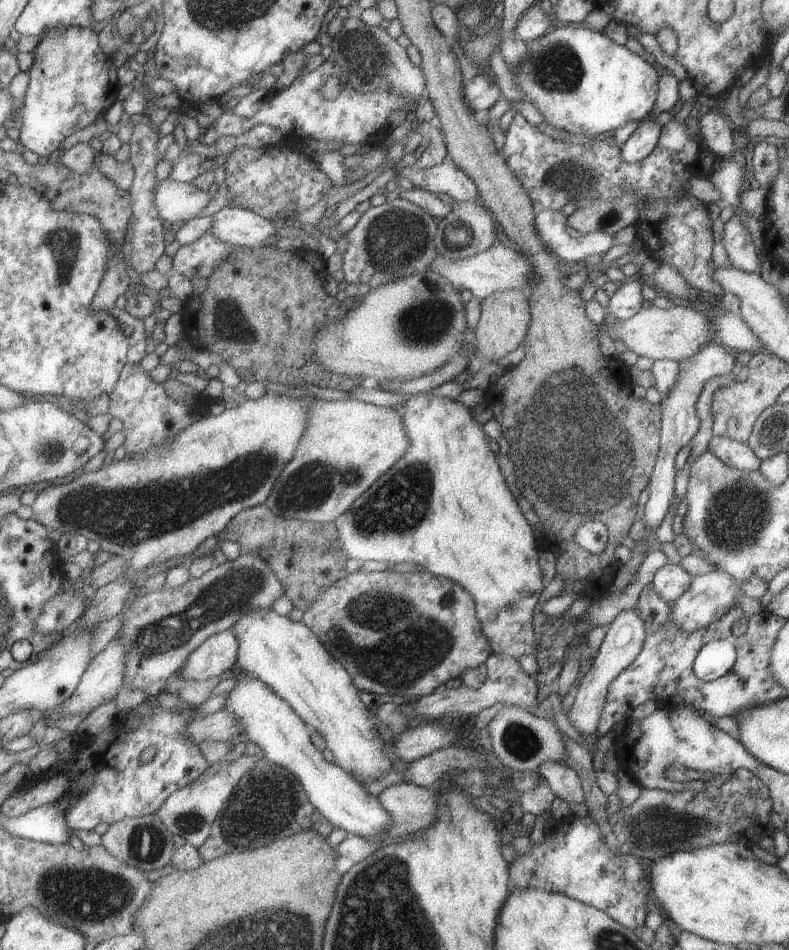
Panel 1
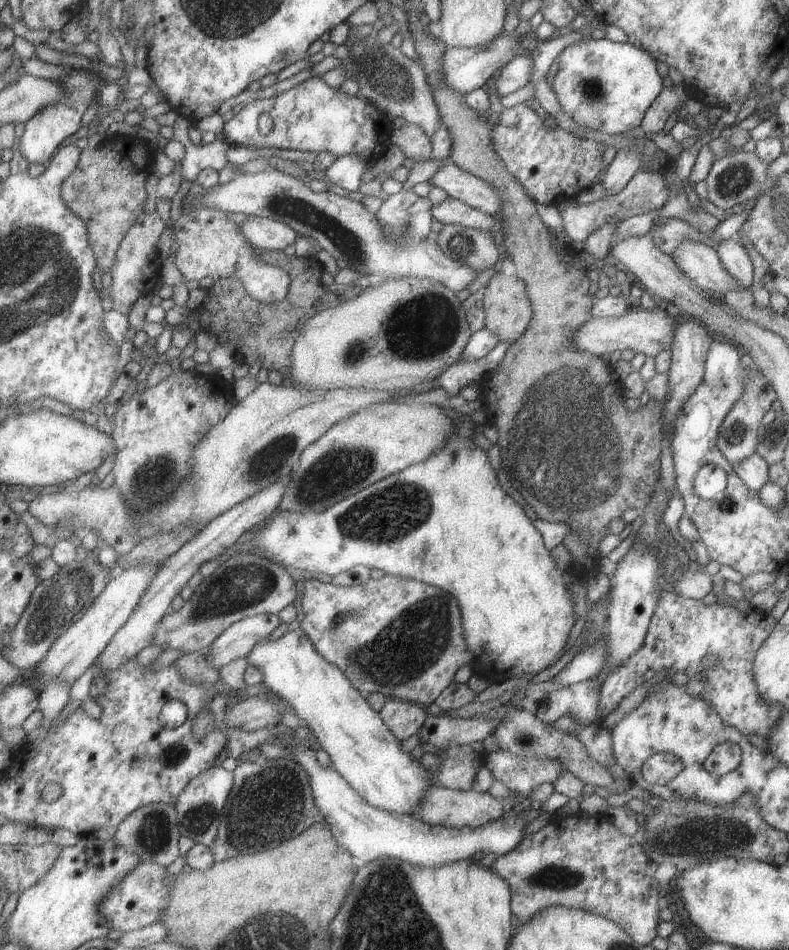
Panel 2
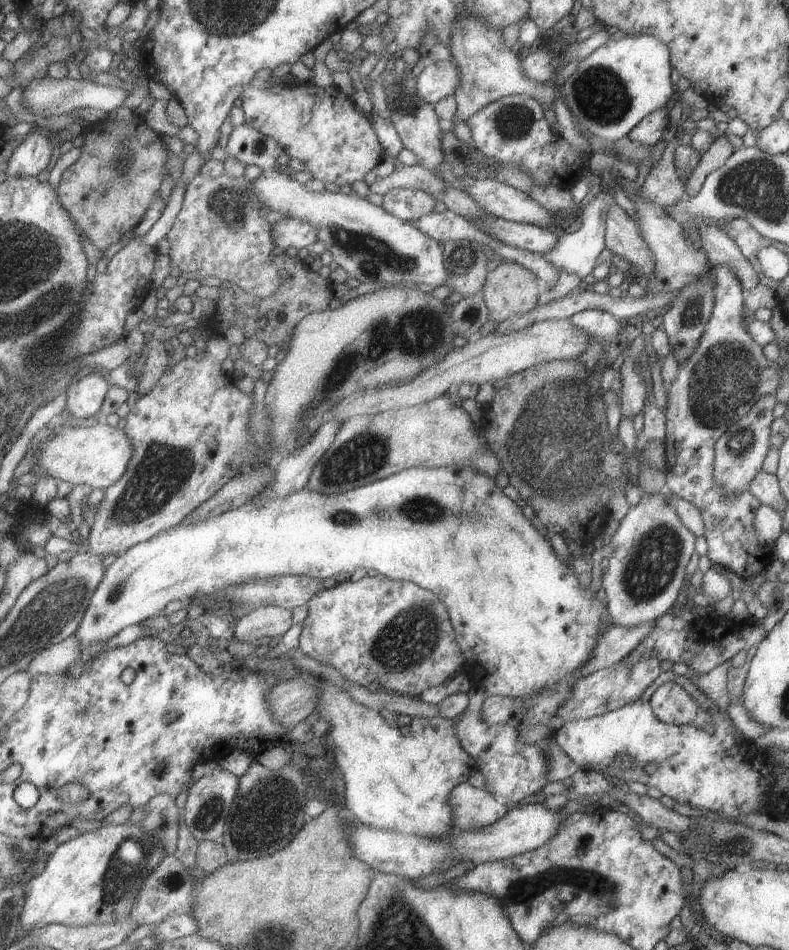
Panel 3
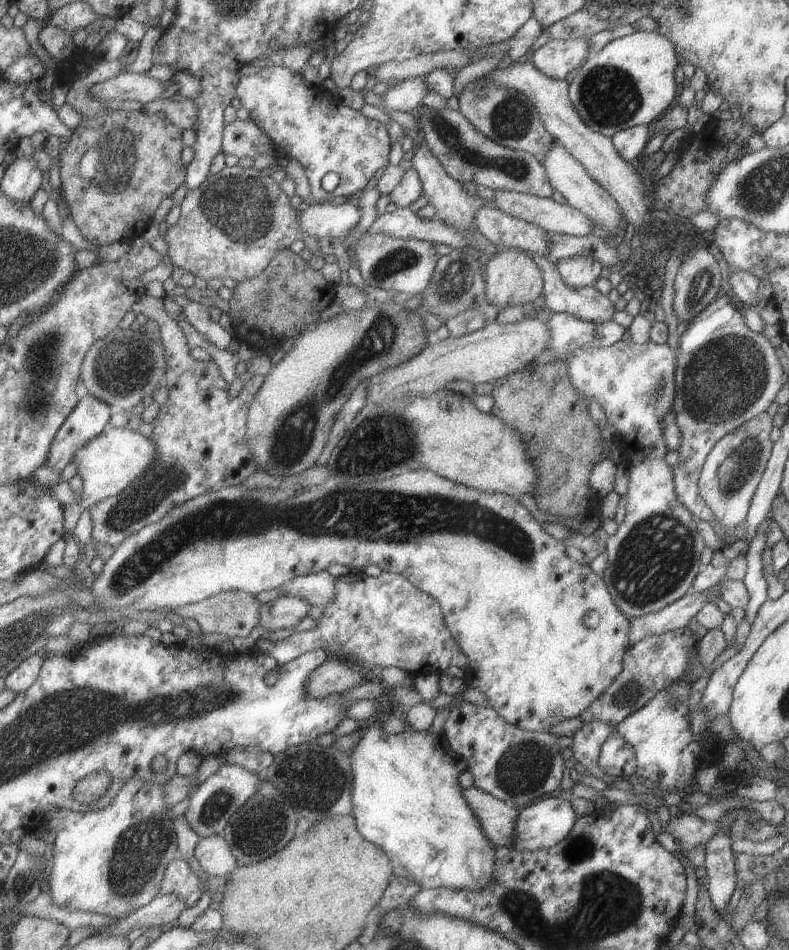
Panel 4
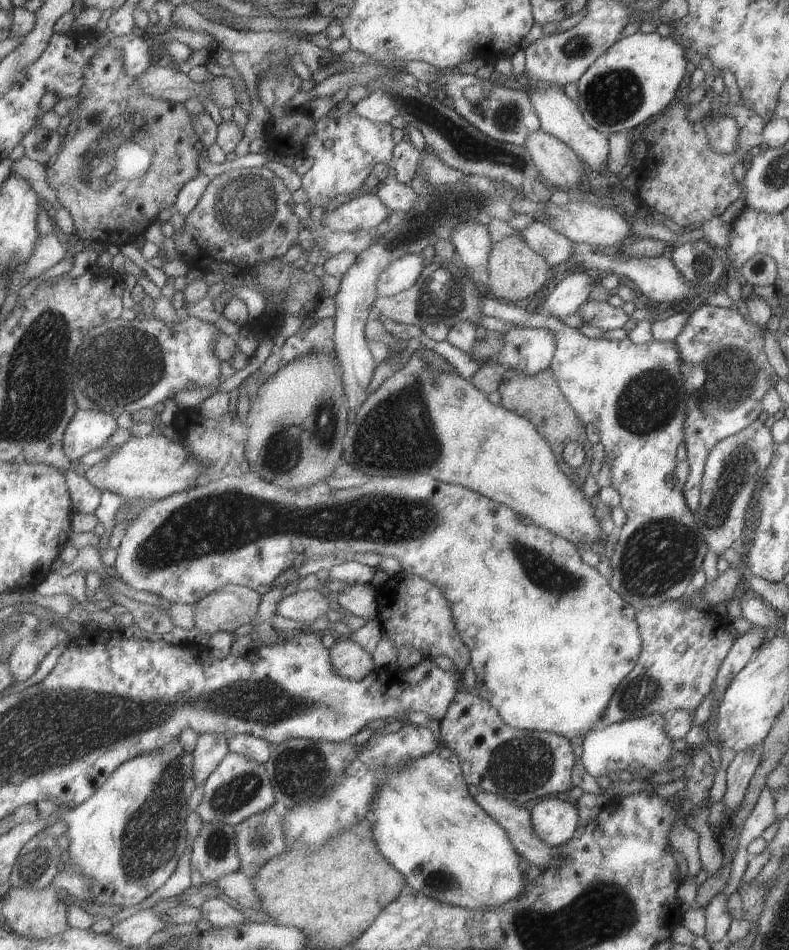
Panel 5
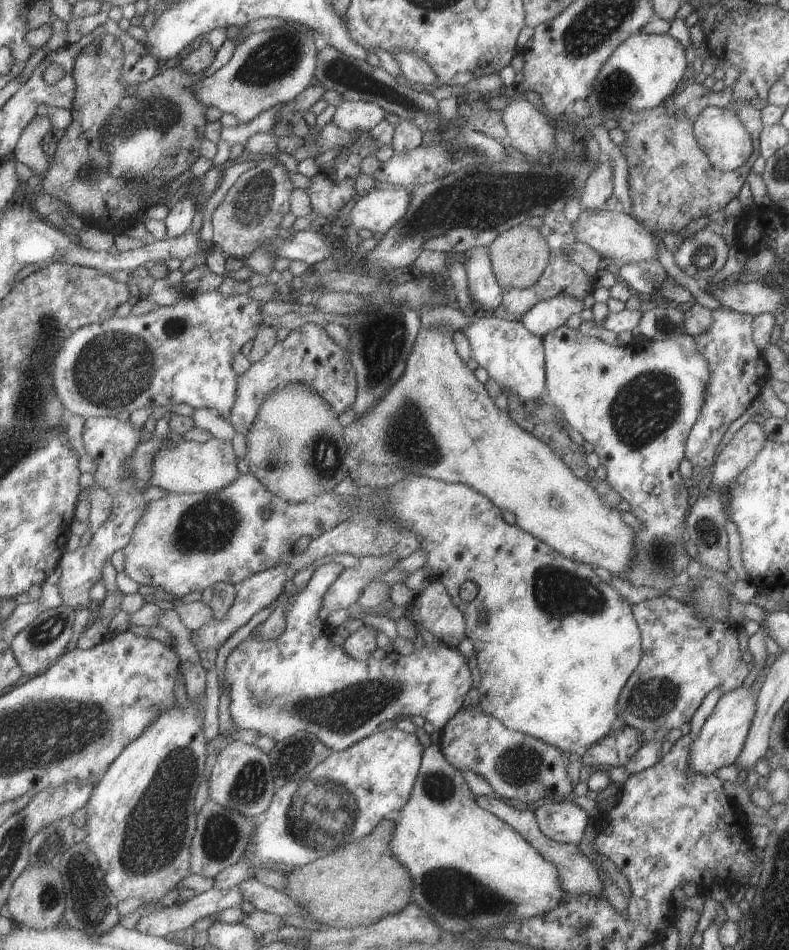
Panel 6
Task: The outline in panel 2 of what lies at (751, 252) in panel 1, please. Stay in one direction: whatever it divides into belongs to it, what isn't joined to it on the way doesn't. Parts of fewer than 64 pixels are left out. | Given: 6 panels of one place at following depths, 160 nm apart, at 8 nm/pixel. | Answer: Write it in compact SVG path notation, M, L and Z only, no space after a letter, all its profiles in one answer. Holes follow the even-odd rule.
M729 237L717 243L714 249L729 276L736 278L742 288L750 288L753 266L741 242L735 237Z

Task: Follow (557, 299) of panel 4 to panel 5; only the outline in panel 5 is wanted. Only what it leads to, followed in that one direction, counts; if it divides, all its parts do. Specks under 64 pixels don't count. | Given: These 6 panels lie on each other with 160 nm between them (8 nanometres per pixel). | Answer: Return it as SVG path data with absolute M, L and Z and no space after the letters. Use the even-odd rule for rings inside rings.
M585 299L576 310L585 324L591 324L603 331L629 326L629 315L619 307L609 305L607 301Z

